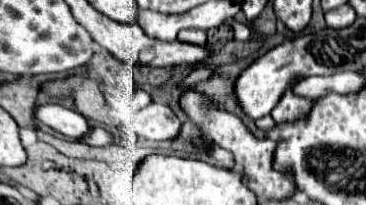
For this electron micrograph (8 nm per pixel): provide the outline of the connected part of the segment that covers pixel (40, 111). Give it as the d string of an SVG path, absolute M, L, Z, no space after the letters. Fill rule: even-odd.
M44 103L34 109L34 115L38 121L44 125L52 127L54 131L70 137L70 139L80 139L88 131L88 121L74 109L68 109L58 103Z

